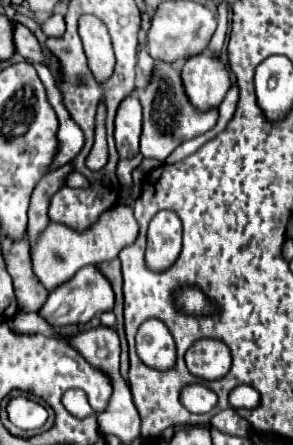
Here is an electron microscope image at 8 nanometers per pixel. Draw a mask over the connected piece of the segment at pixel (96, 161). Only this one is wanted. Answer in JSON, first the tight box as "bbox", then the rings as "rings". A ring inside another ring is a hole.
{"bbox":[86,103,108,171],"rings":[[[100,103],[98,107],[98,113],[96,113],[96,135],[98,135],[98,141],[94,141],[94,147],[86,159],[86,167],[92,169],[92,171],[100,171],[106,161],[108,161],[108,147],[106,147],[106,107]]]}

